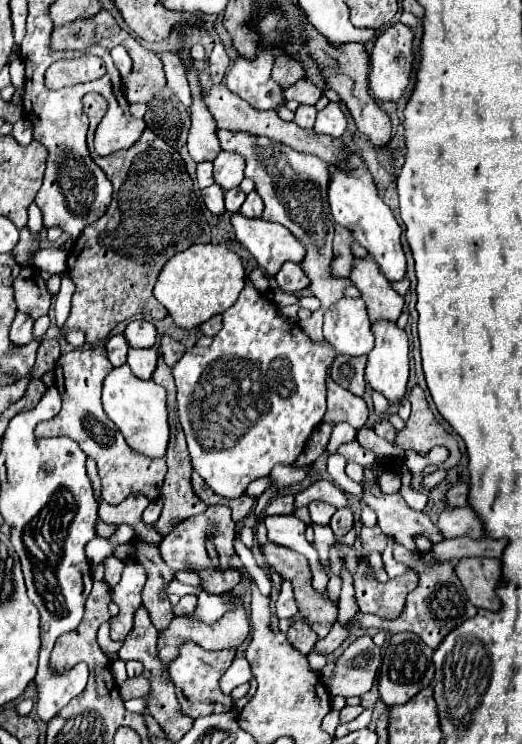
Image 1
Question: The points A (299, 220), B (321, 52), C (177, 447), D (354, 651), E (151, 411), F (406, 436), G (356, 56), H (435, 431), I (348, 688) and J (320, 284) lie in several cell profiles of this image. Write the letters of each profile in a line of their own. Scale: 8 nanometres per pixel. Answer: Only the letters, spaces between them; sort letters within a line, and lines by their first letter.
A J
B G
C
D I
E
F H

